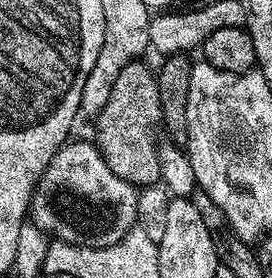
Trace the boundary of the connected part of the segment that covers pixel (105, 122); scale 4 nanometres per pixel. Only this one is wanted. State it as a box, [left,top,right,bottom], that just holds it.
[94,61,162,189]

